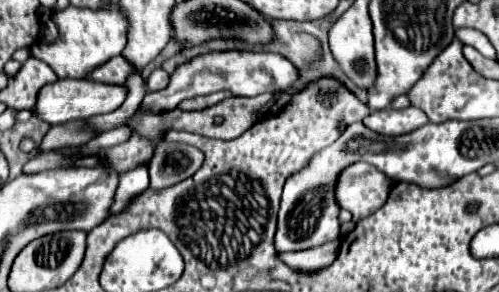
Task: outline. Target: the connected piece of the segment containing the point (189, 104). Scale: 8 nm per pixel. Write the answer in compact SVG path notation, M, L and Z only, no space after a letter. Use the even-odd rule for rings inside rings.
M213 93L213 95L207 95L207 97L193 97L193 99L183 101L179 107L187 109L187 111L189 109L203 109L203 107L209 107L209 105L213 105L217 101L227 99L227 97L231 97L231 93Z

